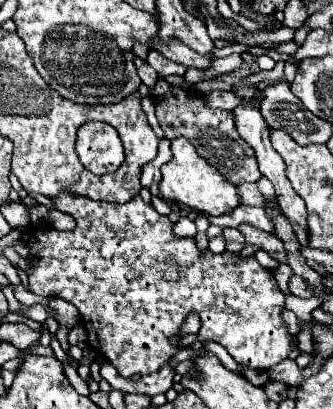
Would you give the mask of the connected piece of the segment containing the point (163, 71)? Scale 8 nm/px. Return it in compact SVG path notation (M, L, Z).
M154 49L148 51L148 59L146 59L146 61L148 61L148 63L156 69L156 73L162 75L162 77L166 77L166 75L184 75L184 73L186 73L186 67L184 67L184 65L178 65L178 63L174 63L174 61L162 57L162 55L160 55L158 51L154 51Z

